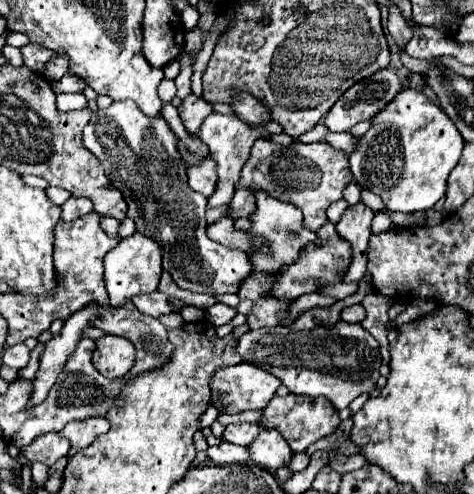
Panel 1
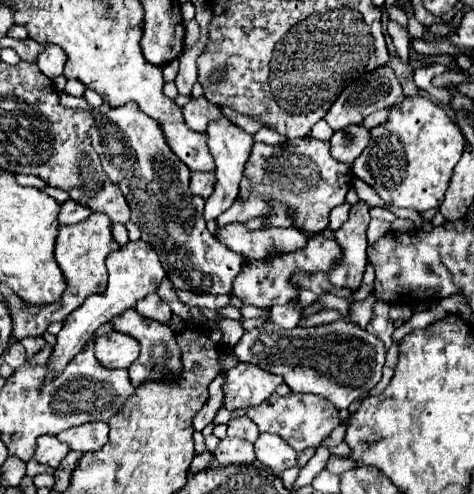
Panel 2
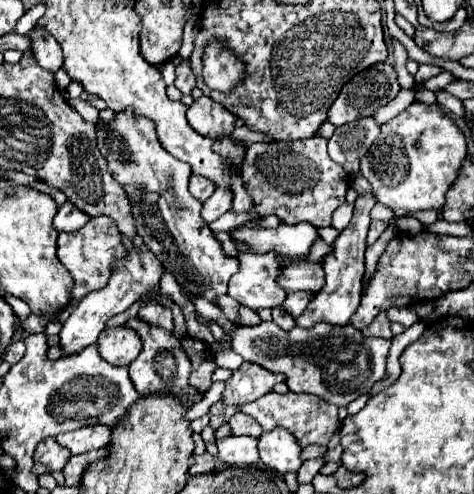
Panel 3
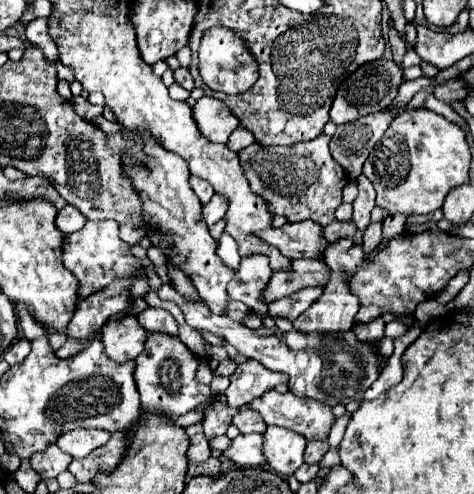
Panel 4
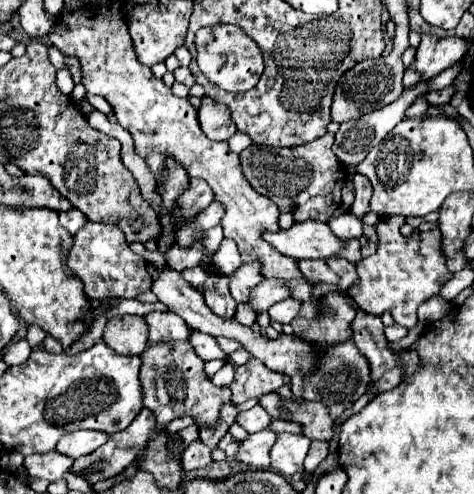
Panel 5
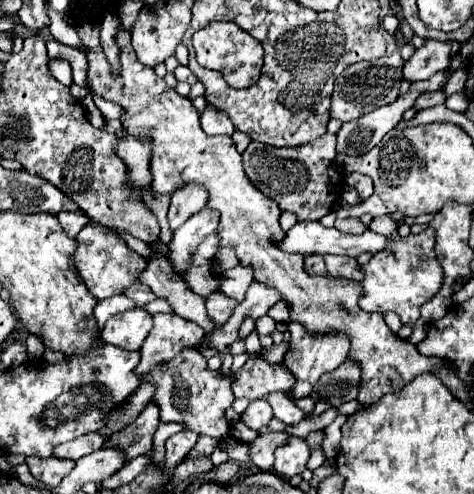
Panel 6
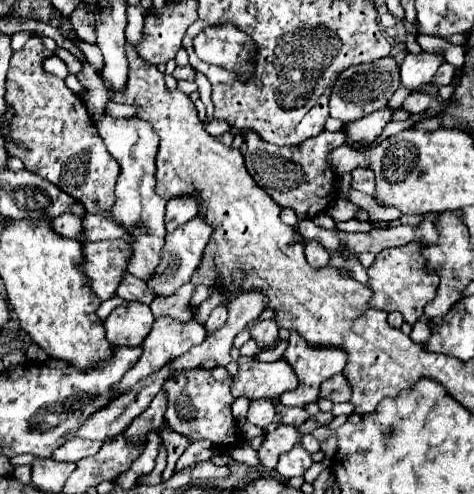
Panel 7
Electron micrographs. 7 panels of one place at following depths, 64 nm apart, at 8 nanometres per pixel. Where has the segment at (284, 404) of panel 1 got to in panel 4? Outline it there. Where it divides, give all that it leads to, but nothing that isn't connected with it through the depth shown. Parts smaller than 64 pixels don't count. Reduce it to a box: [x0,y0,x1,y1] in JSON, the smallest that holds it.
[248,390,334,441]

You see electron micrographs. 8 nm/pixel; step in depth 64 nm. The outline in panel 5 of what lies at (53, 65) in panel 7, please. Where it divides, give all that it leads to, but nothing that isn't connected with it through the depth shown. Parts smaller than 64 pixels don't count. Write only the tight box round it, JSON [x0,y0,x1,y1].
[56,68,74,96]

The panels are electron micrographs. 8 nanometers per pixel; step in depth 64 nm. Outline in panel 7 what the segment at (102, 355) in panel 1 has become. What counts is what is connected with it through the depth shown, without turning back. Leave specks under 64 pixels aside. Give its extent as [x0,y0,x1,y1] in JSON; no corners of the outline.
[106,302,154,346]

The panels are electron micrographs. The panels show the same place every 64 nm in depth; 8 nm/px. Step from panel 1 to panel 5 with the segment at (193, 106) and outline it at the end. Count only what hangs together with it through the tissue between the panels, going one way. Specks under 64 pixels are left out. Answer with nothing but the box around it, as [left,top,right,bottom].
[198,96,236,140]

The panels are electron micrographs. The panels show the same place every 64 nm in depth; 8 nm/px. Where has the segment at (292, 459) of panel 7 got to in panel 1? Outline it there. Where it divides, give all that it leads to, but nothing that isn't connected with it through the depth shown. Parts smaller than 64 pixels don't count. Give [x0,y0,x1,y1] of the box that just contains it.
[248,430,292,470]

